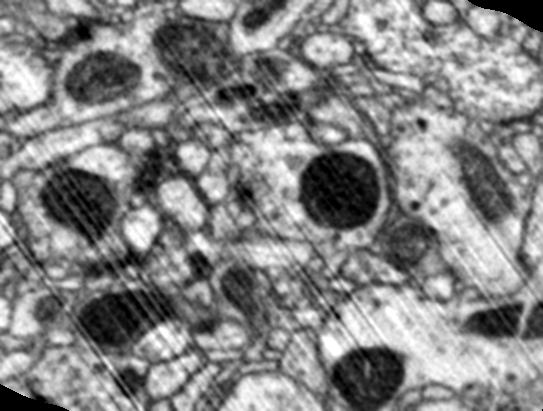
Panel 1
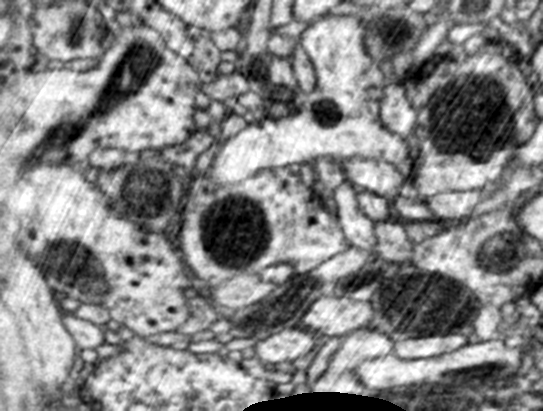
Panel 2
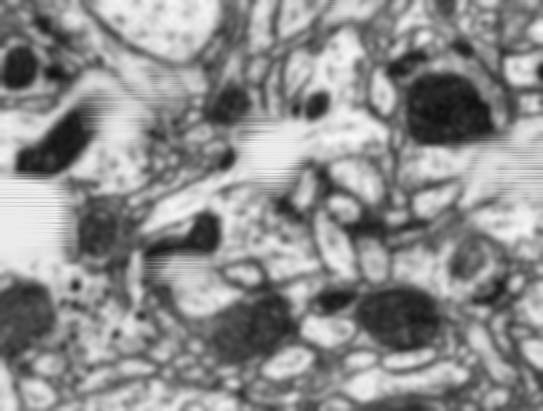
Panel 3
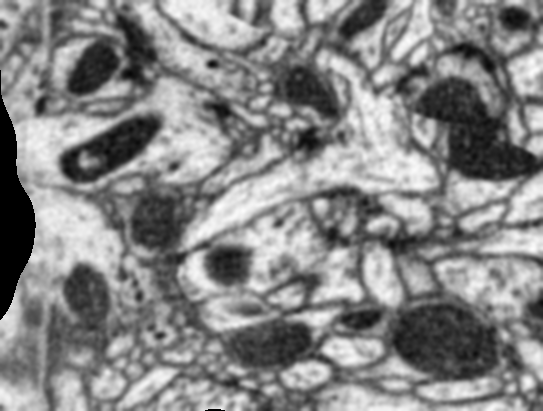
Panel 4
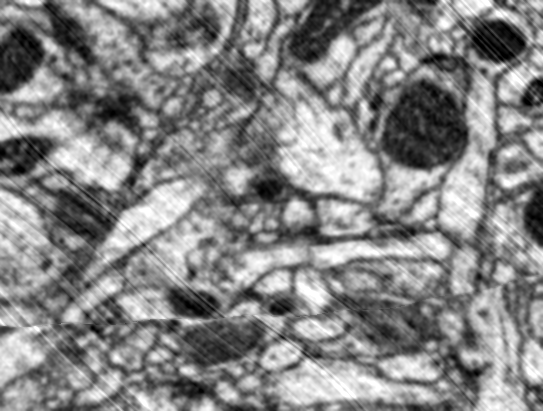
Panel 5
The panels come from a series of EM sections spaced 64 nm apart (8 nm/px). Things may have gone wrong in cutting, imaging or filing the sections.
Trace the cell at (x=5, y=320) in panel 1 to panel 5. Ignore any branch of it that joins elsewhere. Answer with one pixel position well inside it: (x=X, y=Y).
(x=474, y=0)

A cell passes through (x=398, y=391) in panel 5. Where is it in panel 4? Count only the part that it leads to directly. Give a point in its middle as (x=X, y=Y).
(x=353, y=403)

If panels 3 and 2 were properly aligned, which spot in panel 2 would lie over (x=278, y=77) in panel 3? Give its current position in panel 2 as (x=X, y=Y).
(x=303, y=49)

